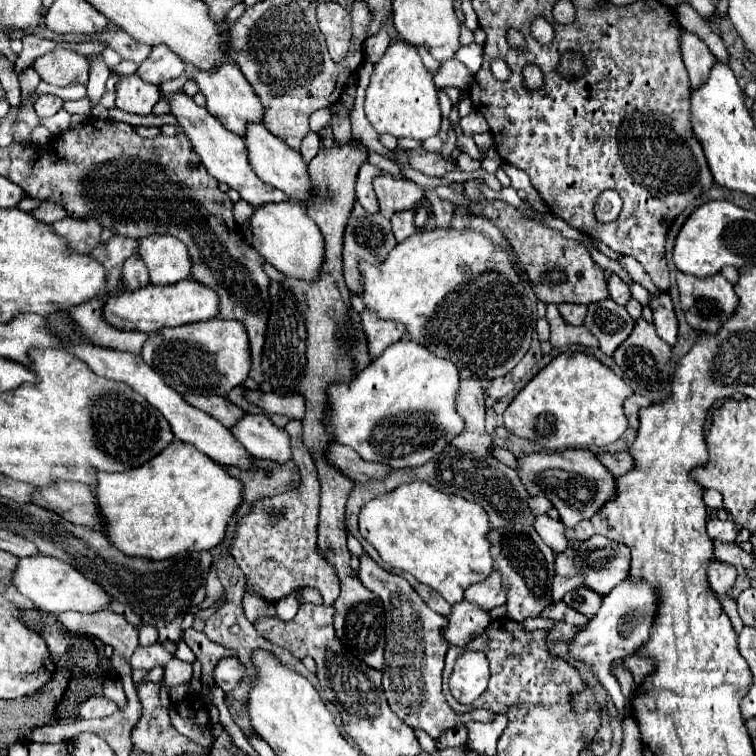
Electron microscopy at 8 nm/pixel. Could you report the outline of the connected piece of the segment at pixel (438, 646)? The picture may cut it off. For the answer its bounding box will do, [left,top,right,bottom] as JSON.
[357,554,495,738]

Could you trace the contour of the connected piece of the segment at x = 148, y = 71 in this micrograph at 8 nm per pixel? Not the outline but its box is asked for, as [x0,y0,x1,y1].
[137,44,185,86]

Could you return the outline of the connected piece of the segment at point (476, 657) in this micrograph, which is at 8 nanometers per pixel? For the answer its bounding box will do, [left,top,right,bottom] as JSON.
[449,652,489,702]

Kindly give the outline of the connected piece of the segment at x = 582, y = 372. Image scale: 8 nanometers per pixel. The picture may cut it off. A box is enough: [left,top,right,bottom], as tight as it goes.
[503,352,633,450]

